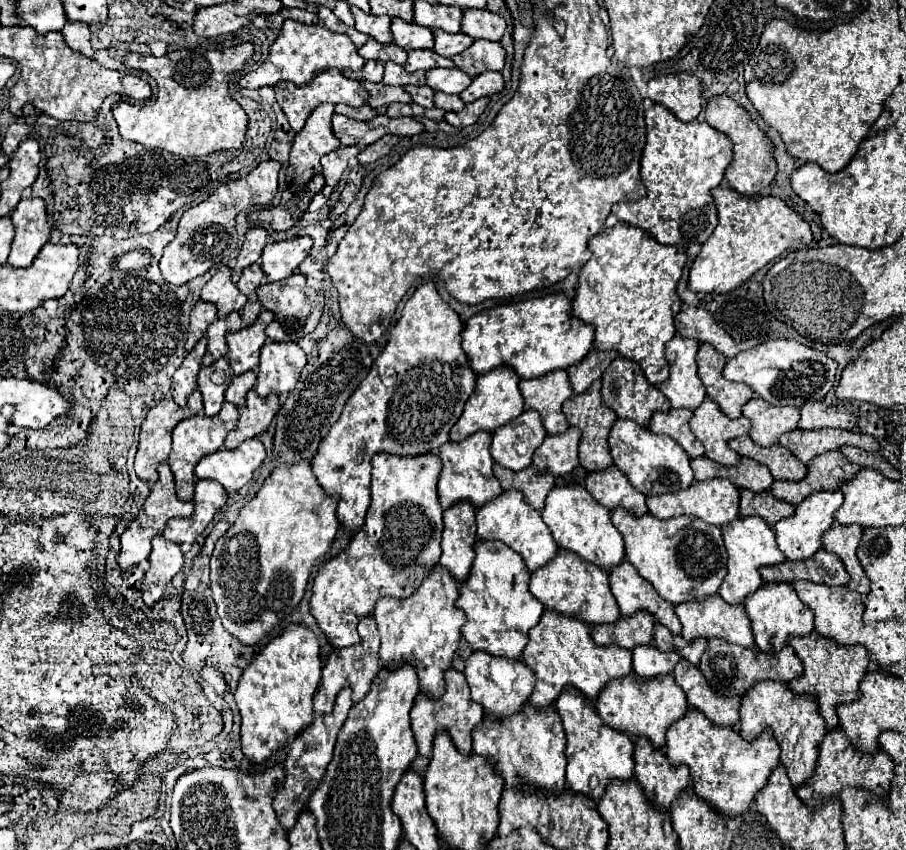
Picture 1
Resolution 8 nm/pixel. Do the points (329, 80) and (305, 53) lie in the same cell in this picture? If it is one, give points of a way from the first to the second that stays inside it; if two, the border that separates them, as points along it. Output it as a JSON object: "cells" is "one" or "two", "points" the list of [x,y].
{"cells":"two","points":[[274,88],[281,81],[290,81],[297,87],[304,87],[323,71],[339,70],[344,72]]}

